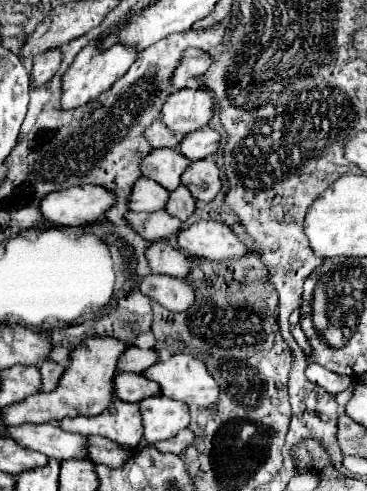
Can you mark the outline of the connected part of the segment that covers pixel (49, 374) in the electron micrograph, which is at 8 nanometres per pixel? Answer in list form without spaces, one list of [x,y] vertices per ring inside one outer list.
[[[44,361],[40,365],[40,373],[42,373],[42,391],[54,391],[56,383],[60,381],[60,375],[64,373],[64,367],[54,363],[54,361]]]

